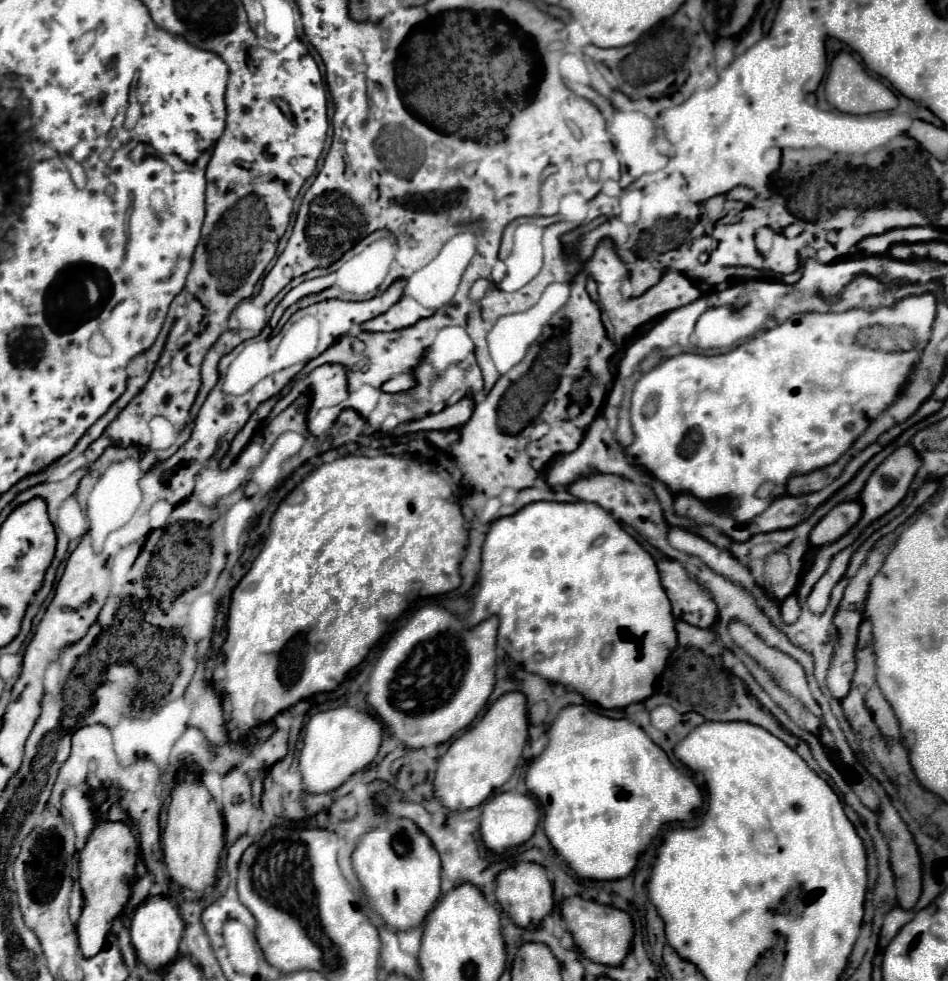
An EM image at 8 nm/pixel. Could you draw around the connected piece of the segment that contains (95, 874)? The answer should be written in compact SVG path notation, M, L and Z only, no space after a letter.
M94 819L94 827L88 835L84 849L80 851L80 861L78 861L78 873L80 873L78 881L84 891L84 909L76 925L76 933L84 957L92 957L104 947L104 937L110 933L112 921L120 915L122 907L130 897L136 859L138 859L138 841L124 821Z

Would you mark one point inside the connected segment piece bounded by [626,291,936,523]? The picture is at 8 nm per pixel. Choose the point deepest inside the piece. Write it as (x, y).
(737, 426)

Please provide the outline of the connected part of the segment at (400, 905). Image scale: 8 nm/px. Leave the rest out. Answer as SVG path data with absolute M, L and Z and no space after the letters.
M412 821L406 827L402 823L384 823L364 833L352 853L352 865L374 909L394 929L406 931L420 925L440 897L438 851Z

